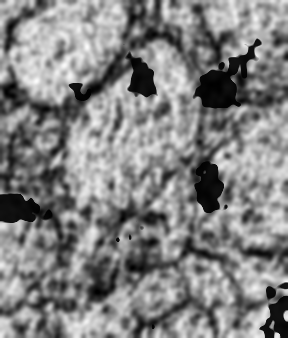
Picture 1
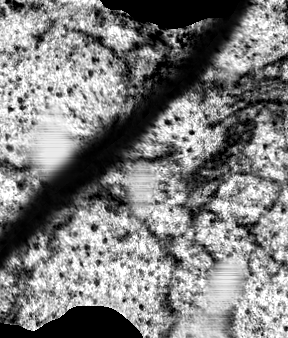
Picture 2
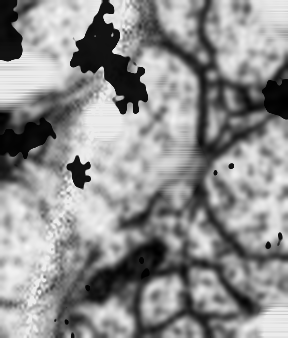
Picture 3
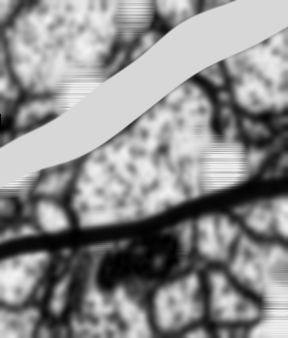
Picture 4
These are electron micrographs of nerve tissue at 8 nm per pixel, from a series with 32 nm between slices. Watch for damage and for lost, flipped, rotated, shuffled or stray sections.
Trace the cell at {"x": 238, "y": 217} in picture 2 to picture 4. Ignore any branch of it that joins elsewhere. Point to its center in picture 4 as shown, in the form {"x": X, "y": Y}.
{"x": 177, "y": 306}

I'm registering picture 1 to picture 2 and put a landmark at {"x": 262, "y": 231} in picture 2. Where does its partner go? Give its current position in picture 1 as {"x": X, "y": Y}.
{"x": 189, "y": 313}

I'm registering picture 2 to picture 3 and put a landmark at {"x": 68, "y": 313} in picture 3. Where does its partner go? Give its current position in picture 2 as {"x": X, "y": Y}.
{"x": 271, "y": 108}

